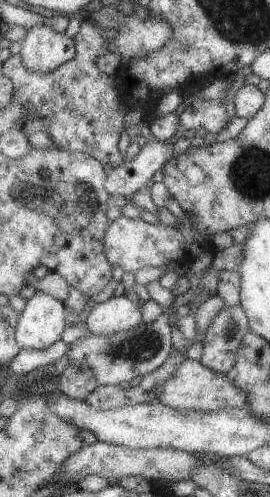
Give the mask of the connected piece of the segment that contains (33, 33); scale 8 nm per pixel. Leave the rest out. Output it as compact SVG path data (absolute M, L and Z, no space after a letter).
M41 24L27 29L20 44L18 55L21 56L23 67L39 75L53 72L75 54L72 39Z

